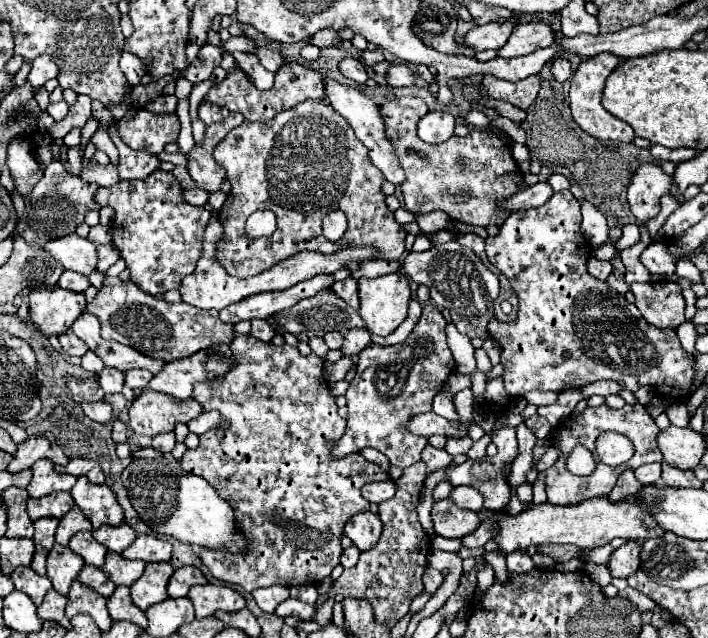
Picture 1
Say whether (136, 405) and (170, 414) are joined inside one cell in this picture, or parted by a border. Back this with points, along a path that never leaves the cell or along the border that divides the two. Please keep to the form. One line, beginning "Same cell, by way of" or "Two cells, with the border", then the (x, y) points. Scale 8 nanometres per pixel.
Same cell, by way of (153, 411)

